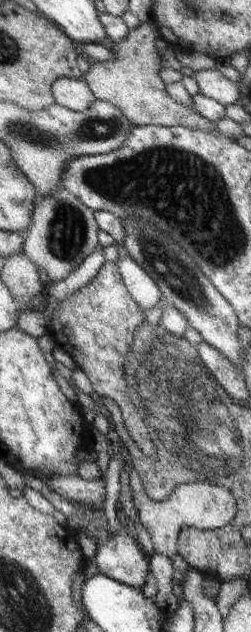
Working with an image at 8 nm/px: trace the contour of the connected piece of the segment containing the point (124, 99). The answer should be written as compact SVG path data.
M152 22L141 23L135 30L129 30L125 37L120 40L121 42L112 44L111 48L109 48L113 55L111 60L105 60L105 62L95 61L93 66L90 66L89 69L81 74L81 79L86 83L97 100L104 100L115 106L121 116L133 123L134 126L155 125L172 127L173 125L178 125L179 127L194 129L203 133L217 132L209 120L202 118L188 106L175 102L166 93L166 84L159 77L159 71L164 68L164 62L157 56L157 50L155 50L154 41L156 37L158 37L157 28Z

